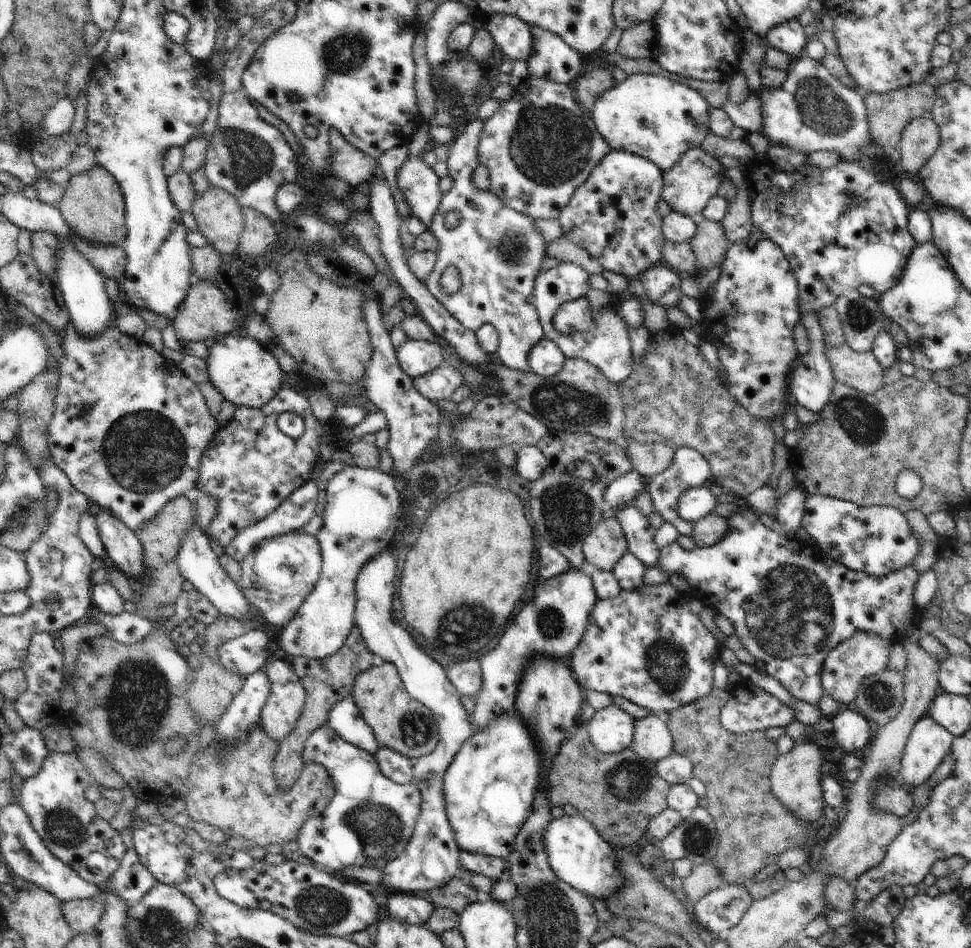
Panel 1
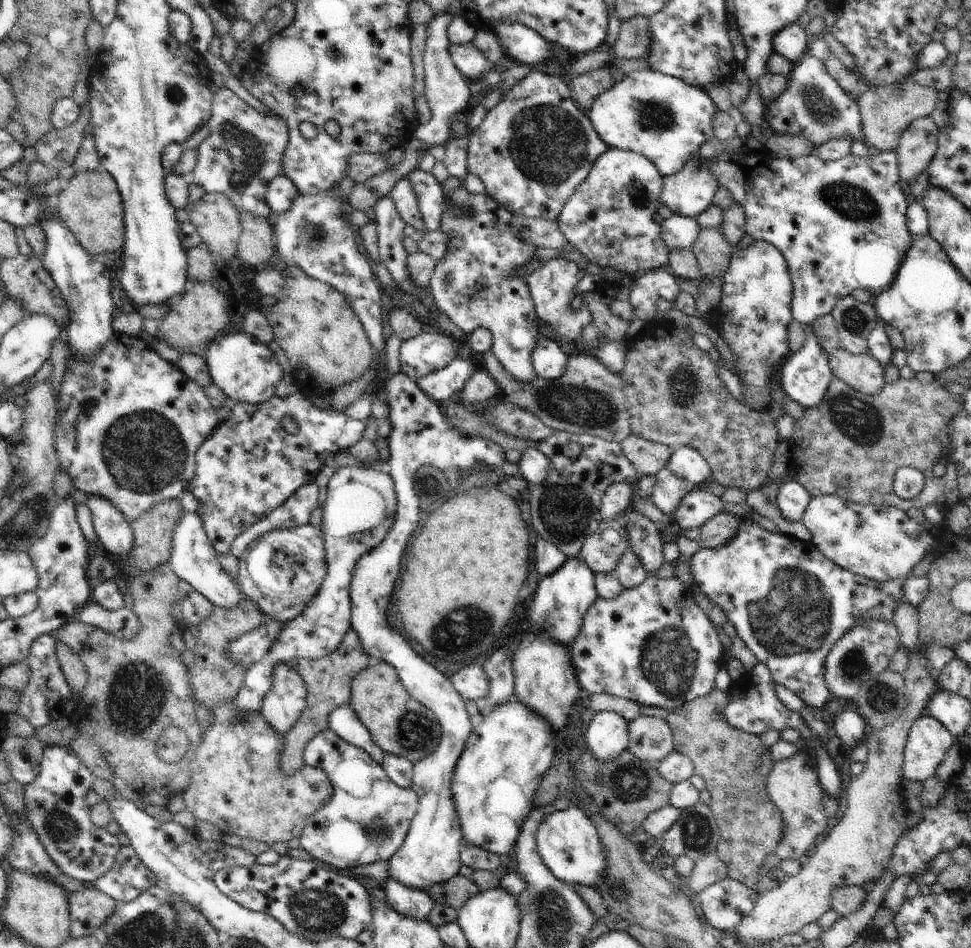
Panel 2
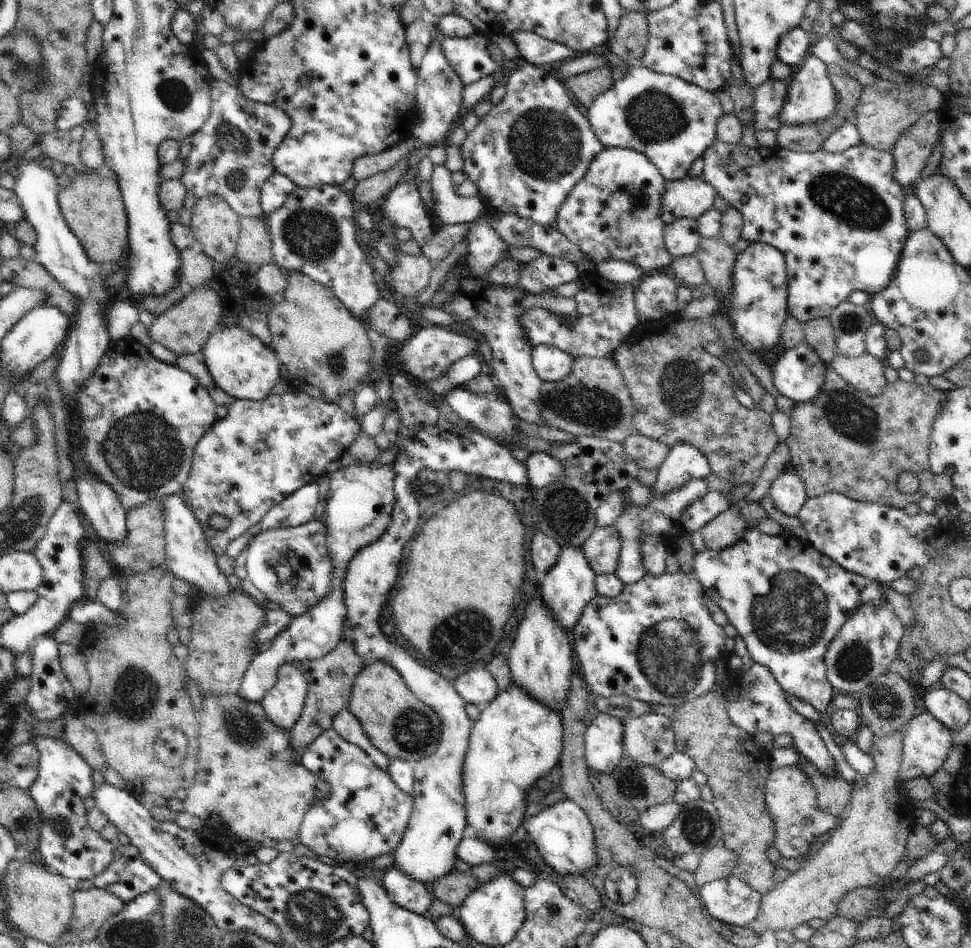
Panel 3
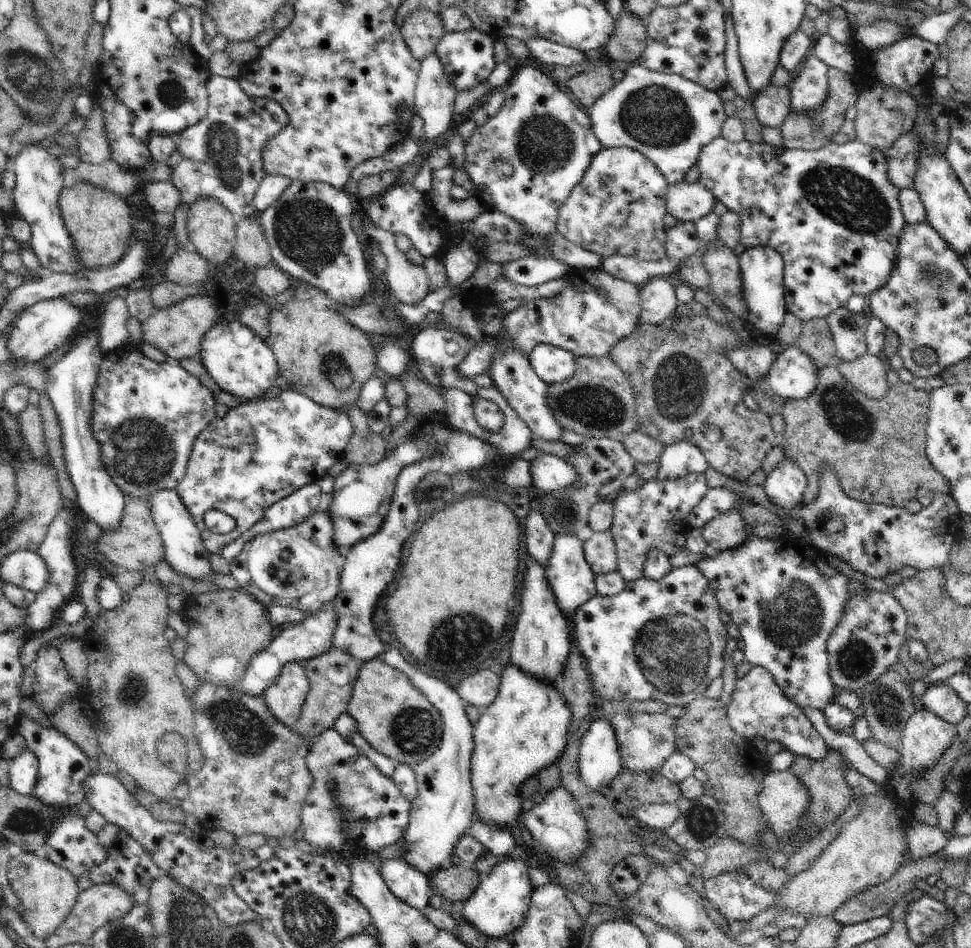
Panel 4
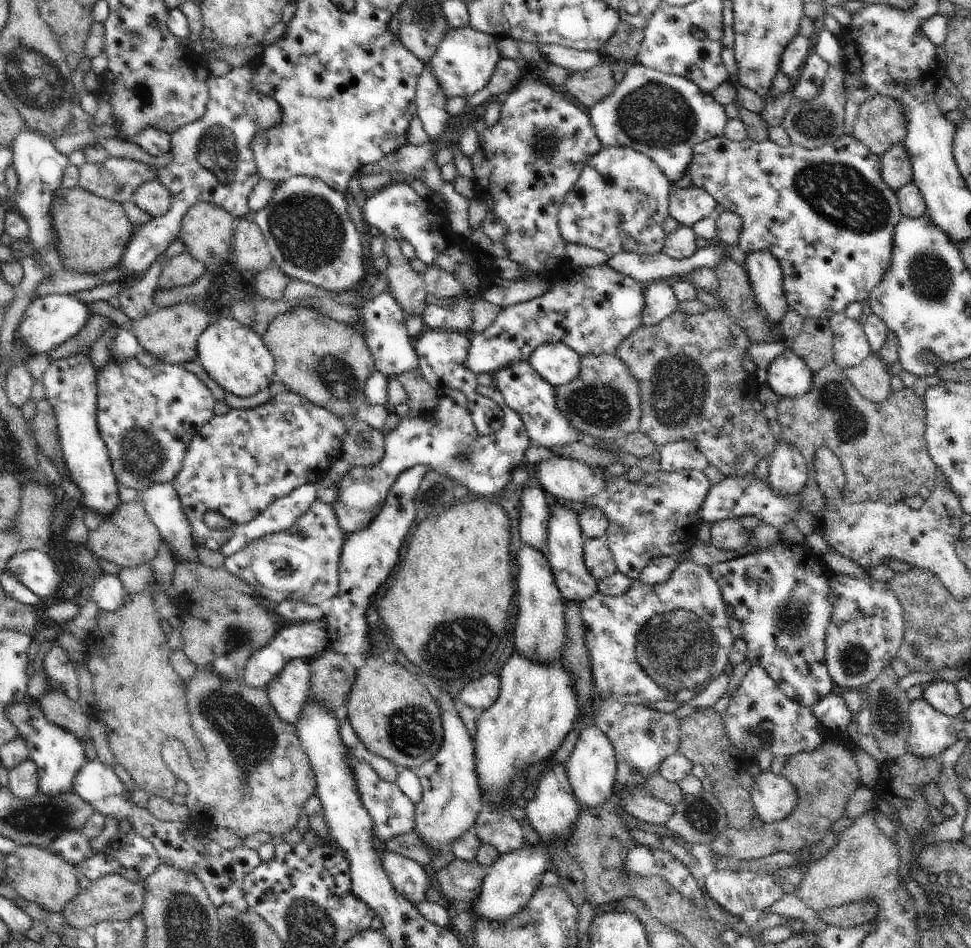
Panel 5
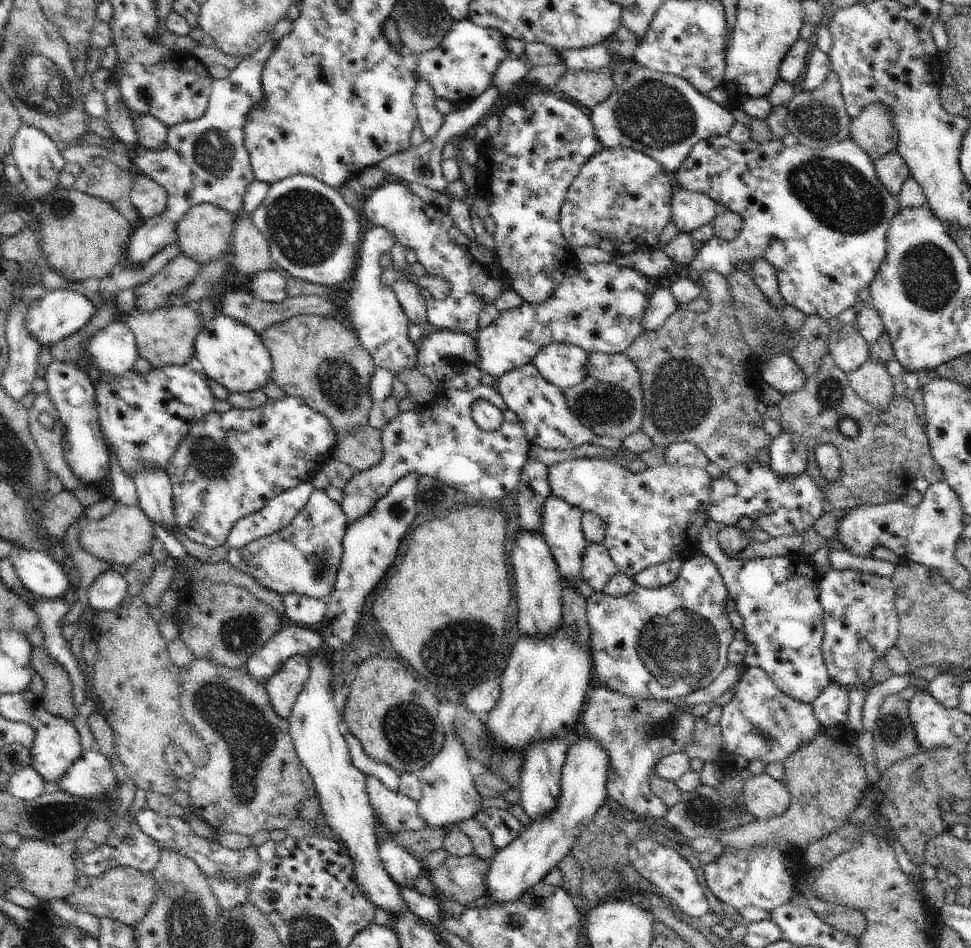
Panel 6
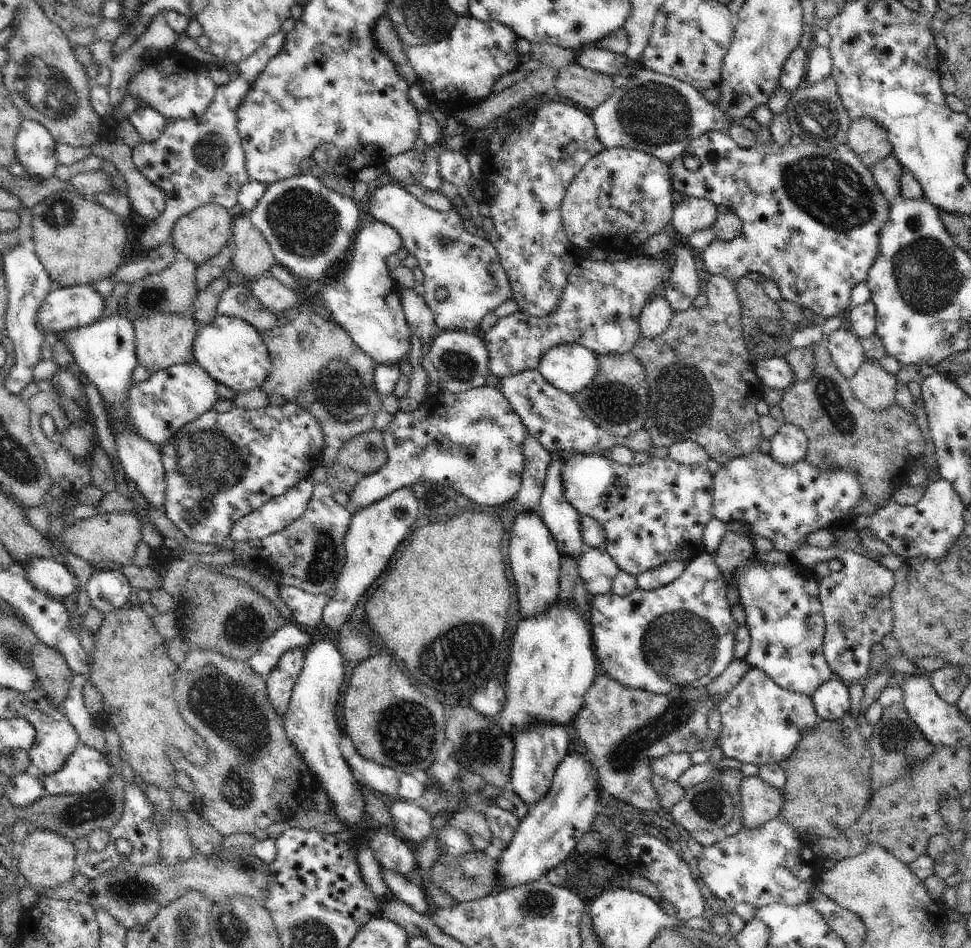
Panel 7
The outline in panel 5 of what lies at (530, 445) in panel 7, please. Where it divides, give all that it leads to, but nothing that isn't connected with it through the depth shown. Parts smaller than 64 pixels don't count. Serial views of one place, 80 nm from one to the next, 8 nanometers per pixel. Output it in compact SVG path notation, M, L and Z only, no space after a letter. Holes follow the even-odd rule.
M533 468L531 481L522 489L520 518L522 543L534 547L534 550L538 550L542 554L546 554L550 508L547 503L547 494L535 478Z

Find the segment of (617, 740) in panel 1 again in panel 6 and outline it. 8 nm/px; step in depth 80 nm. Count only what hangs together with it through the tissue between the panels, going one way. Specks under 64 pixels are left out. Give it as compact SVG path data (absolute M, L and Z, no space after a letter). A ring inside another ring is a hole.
M586 736L570 742L562 767L557 807L541 819L532 821L514 842L495 854L486 875L488 905L505 905L521 899L570 852L577 836L597 817L600 807L610 801L607 793L609 766L608 751L600 741Z

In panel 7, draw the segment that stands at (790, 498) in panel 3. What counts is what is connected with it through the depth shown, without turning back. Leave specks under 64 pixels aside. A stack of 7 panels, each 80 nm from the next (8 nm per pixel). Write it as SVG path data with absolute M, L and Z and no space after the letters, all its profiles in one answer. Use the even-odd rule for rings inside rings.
M785 423L771 439L772 450L770 456L784 466L792 466L798 460L806 458L808 438L804 430L796 424Z

